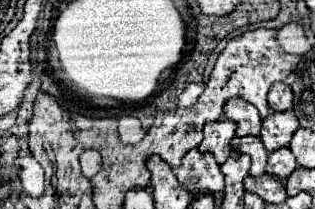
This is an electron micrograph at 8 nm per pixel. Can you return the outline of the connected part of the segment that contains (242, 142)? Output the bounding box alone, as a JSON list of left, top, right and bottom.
[232,136,268,176]

